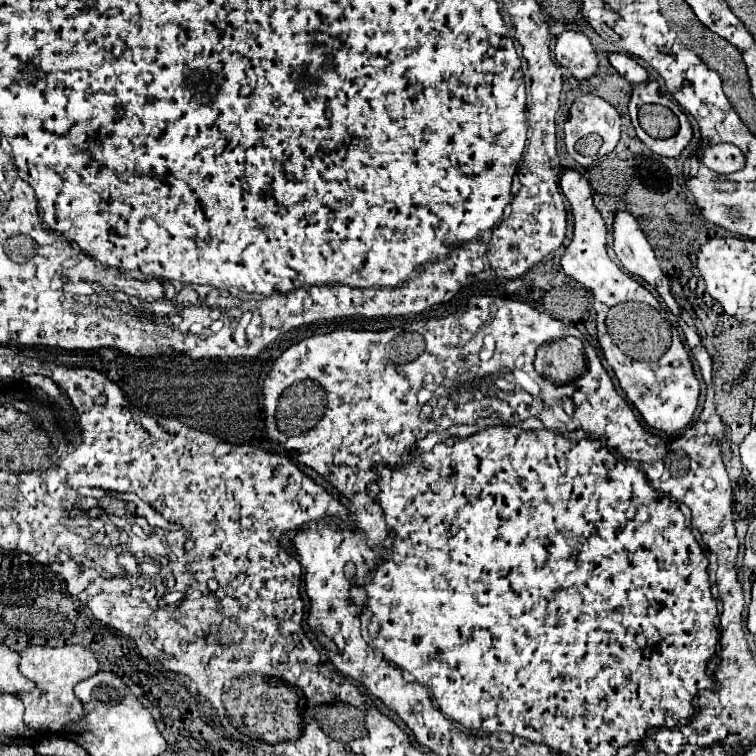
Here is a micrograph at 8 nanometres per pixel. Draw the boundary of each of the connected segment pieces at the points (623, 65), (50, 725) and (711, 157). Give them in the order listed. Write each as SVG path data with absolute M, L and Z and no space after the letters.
M609 53L609 63L629 81L629 83L643 83L647 81L647 71L629 55L625 53Z
M67 645L67 647L27 647L21 653L21 673L35 681L37 687L31 693L19 693L19 699L25 705L23 721L29 729L41 733L59 733L69 723L77 723L83 719L83 703L73 695L73 687L89 679L99 671L95 655L81 647L81 645Z
M729 143L707 145L701 155L703 165L713 169L715 173L735 173L745 165L741 151Z

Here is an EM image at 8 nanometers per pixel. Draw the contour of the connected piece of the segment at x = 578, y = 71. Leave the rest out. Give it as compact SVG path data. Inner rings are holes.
M563 31L557 37L555 59L569 69L575 79L587 79L597 71L597 53L589 37L579 31Z

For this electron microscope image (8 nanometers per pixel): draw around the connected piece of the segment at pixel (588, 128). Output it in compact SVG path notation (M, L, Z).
M581 95L573 101L569 109L569 119L564 124L564 142L566 150L581 165L591 165L594 157L586 157L575 151L577 139L589 133L597 133L603 137L601 151L597 157L609 155L619 141L619 125L621 117L617 109L597 95Z

